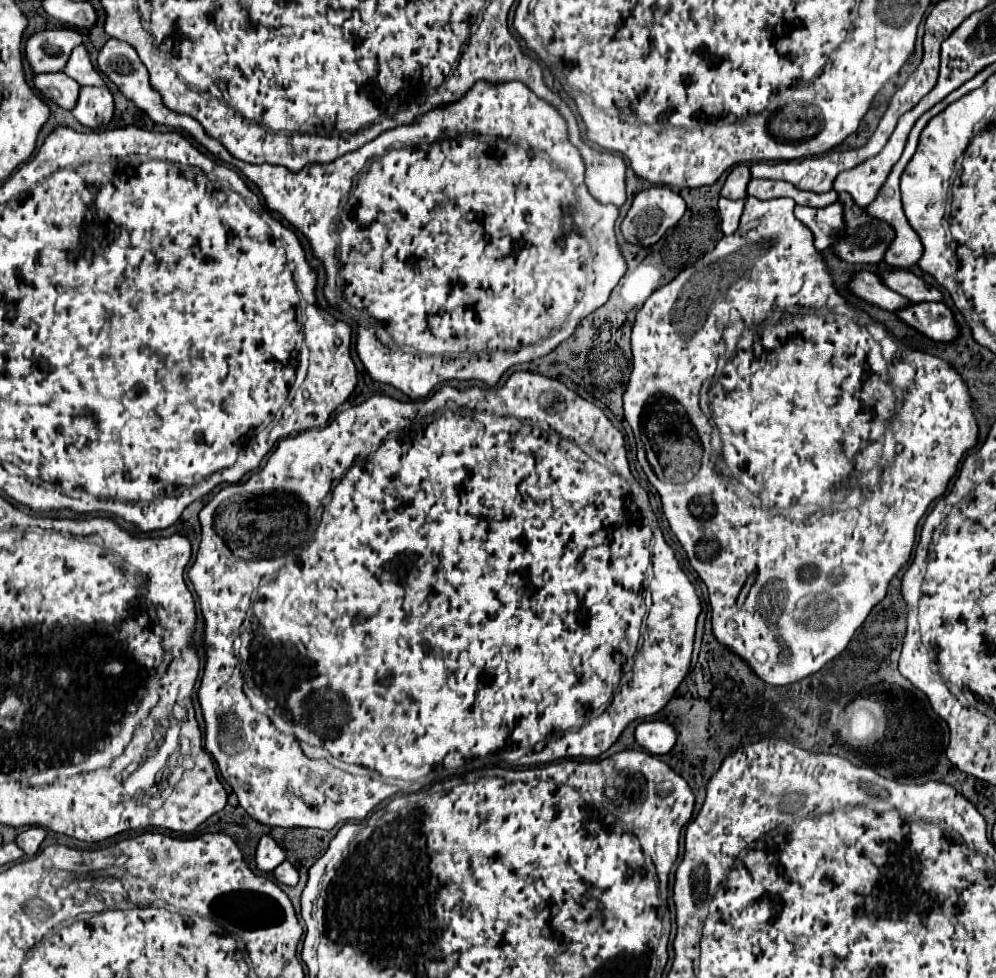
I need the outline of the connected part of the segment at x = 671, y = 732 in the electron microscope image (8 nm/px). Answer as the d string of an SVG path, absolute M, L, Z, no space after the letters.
M649 721L635 729L635 739L651 755L665 755L675 747L677 733L673 725L665 721Z

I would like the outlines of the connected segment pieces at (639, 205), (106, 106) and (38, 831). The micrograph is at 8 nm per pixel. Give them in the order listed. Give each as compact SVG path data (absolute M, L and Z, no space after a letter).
M655 185L655 187L649 187L645 191L641 191L635 199L633 199L633 205L629 209L629 213L625 215L623 219L623 225L621 225L621 233L623 237L629 241L629 243L635 243L635 245L653 245L657 243L665 231L669 227L673 227L685 213L685 201L679 193L667 189L667 187L661 187L661 185Z
M81 87L73 115L83 127L99 129L103 125L109 125L113 113L115 113L115 103L107 87Z
M29 827L23 833L19 833L15 841L25 851L25 855L35 855L39 851L43 839L45 839L45 829L43 827Z

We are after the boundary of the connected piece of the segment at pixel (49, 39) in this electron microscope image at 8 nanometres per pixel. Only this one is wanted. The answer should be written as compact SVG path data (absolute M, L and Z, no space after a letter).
M49 29L35 33L27 41L27 61L35 73L61 73L71 49L83 43L75 29Z

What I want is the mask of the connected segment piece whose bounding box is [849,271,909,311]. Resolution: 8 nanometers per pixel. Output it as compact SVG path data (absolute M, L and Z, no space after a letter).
M863 271L863 273L857 273L855 279L849 283L849 289L853 295L881 307L881 309L887 309L887 311L899 311L899 309L905 309L907 307L907 297L901 297L899 293L895 293L893 289L889 289L881 277L869 273L869 271Z

